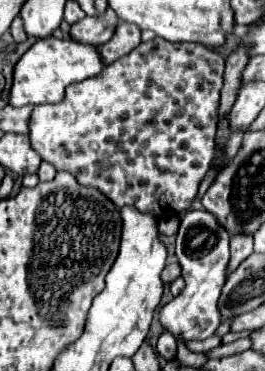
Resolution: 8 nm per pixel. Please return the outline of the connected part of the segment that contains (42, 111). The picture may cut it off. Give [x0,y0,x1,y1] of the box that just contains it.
[29,38,225,220]

